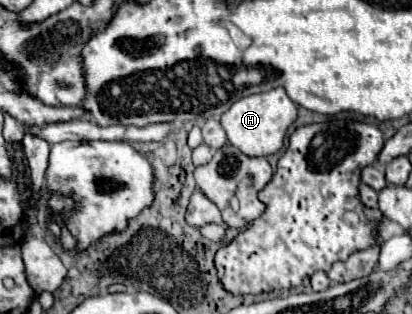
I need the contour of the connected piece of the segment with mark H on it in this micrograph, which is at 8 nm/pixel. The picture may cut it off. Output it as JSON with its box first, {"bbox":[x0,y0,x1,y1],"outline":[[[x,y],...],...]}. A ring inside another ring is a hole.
{"bbox":[221,87,297,157],"outline":[[[275,87],[271,91],[247,95],[235,101],[231,109],[221,115],[221,125],[233,147],[237,147],[249,157],[267,157],[283,147],[287,129],[289,125],[295,123],[295,119],[297,119],[297,105],[289,99],[283,87]]]}

